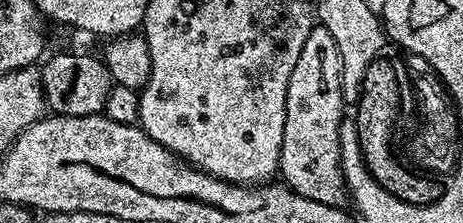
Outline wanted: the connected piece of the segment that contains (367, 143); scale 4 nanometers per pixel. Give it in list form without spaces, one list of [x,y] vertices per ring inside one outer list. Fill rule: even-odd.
[[[381,55],[374,57],[367,64],[367,70],[362,79],[361,93],[358,97],[356,110],[357,142],[361,145],[362,161],[372,174],[376,183],[405,205],[432,205],[440,200],[441,195],[436,185],[427,183],[424,179],[413,177],[413,170],[403,170],[394,162],[390,145],[387,142],[390,120],[397,115],[402,107],[405,80],[396,64],[389,63]]]

